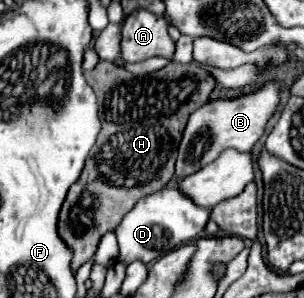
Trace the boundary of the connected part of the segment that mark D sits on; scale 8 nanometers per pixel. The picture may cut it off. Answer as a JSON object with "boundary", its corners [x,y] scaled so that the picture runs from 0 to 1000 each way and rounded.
{"boundary":[[[539,628],[500,654],[467,661],[388,748],[375,789],[388,802],[388,876],[428,889],[434,876],[467,876],[474,889],[526,869],[553,842],[579,836],[592,815],[645,802],[678,748],[684,748],[691,701],[658,701],[632,688],[586,634]]]}

